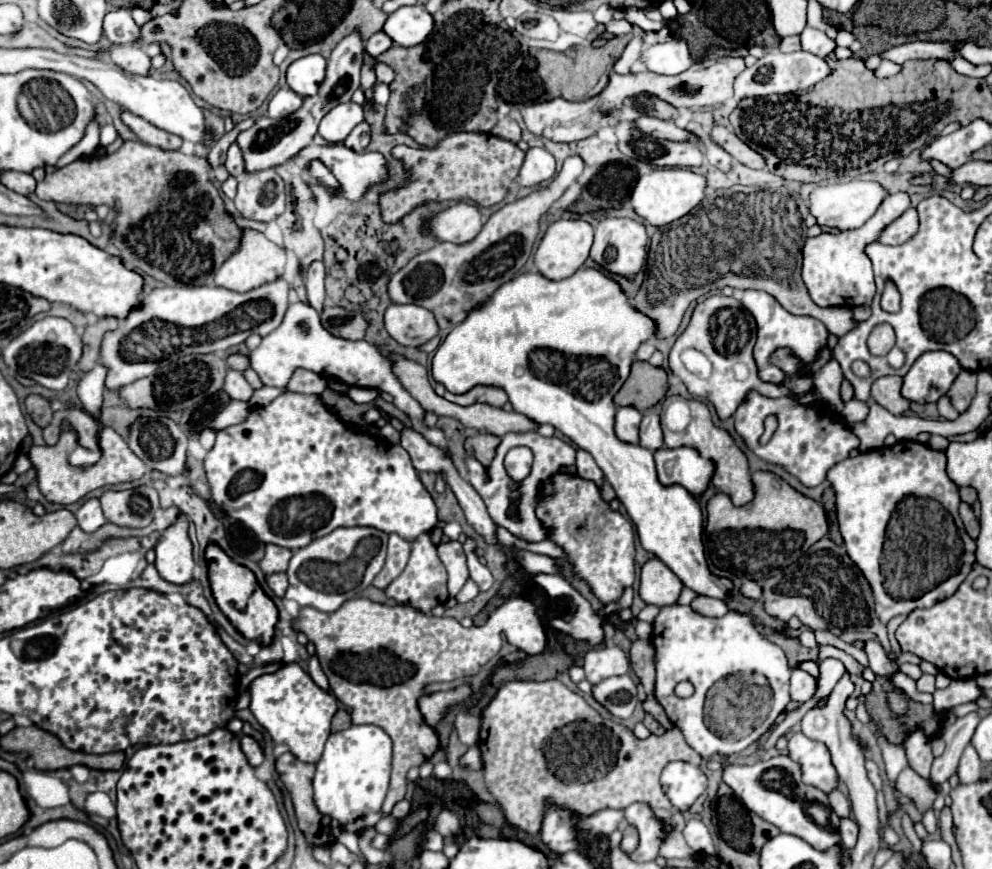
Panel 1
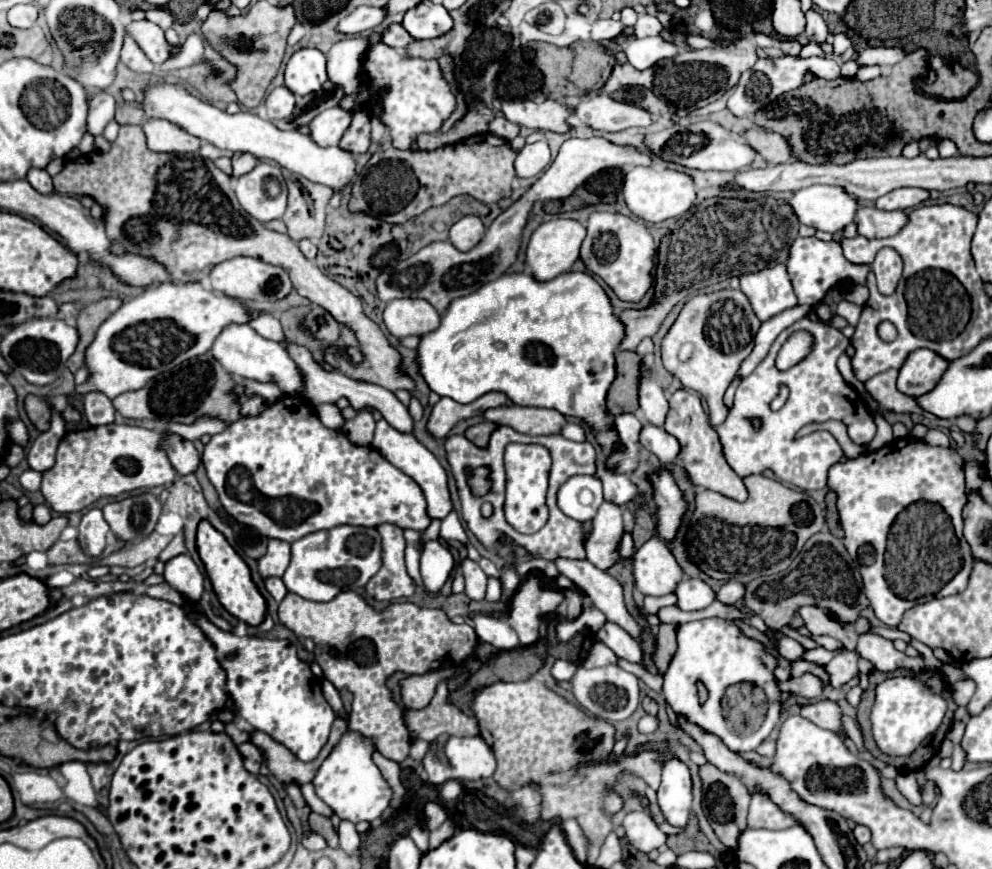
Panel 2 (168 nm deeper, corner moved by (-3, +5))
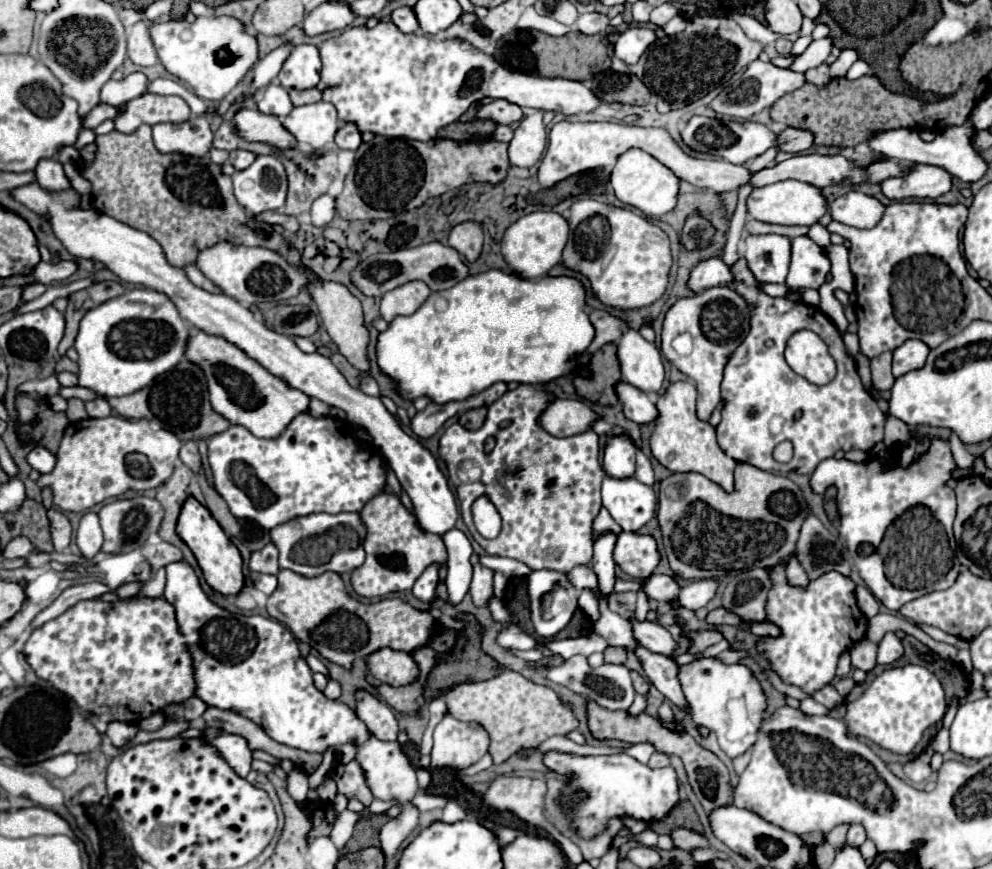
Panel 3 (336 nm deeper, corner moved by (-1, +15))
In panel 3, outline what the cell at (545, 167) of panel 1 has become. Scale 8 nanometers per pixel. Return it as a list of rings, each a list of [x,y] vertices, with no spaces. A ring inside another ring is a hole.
[[[529,112],[513,130],[513,140],[509,142],[509,160],[513,166],[531,168],[541,160],[545,146],[547,132],[543,124],[543,112]]]

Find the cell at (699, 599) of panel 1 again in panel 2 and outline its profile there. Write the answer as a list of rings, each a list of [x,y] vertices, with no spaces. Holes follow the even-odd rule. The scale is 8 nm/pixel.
[[[685,576],[683,582],[675,590],[679,598],[679,608],[681,610],[703,610],[715,600],[715,592],[709,584],[705,584],[699,578],[689,578]]]

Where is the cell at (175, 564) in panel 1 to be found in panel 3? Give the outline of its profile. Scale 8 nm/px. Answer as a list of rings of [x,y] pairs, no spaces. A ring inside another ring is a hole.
[[[173,562],[167,566],[167,586],[163,598],[175,608],[175,620],[179,624],[179,632],[187,642],[187,650],[191,652],[191,660],[195,660],[195,696],[201,698],[207,706],[223,708],[237,712],[263,728],[273,740],[287,744],[291,748],[299,748],[305,752],[325,752],[327,746],[353,744],[357,748],[355,760],[359,760],[363,774],[367,776],[367,786],[371,788],[373,798],[379,800],[397,800],[399,804],[413,800],[417,786],[415,768],[409,764],[407,756],[401,750],[401,744],[383,742],[371,734],[371,730],[355,716],[355,710],[343,702],[329,700],[323,692],[319,692],[313,684],[313,672],[307,666],[305,658],[301,658],[297,642],[289,628],[283,624],[263,618],[263,616],[245,616],[233,614],[219,608],[215,602],[207,598],[193,568],[187,562]]]

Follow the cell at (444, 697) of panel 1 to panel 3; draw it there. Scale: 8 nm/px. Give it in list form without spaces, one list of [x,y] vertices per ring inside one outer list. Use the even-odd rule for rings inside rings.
[[[379,648],[379,652],[371,652],[371,656],[367,656],[365,662],[367,662],[367,670],[379,682],[385,682],[391,686],[409,684],[419,674],[411,654],[391,650],[391,648]]]

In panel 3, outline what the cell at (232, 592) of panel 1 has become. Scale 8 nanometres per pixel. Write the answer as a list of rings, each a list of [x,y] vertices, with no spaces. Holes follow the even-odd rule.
[[[191,496],[181,506],[179,520],[177,520],[177,536],[191,548],[193,556],[199,562],[199,568],[203,570],[203,576],[205,576],[207,584],[213,590],[217,590],[225,596],[235,596],[243,588],[243,582],[245,582],[243,572],[241,572],[243,560],[241,560],[239,550],[225,536],[223,528],[217,524],[217,520],[211,516],[211,512]]]

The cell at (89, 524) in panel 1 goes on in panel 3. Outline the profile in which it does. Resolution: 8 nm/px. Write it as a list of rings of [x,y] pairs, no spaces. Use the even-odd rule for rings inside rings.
[[[87,512],[81,518],[81,524],[77,528],[77,546],[81,550],[83,558],[93,558],[103,544],[103,532],[99,526],[99,516],[95,512]]]

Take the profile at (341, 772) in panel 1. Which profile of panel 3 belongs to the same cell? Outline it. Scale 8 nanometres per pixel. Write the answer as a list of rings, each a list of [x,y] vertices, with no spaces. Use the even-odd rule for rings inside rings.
[[[353,760],[349,762],[347,766],[343,764],[337,764],[333,770],[331,770],[331,776],[335,778],[337,782],[337,790],[341,794],[345,794],[347,798],[359,798],[365,806],[369,806],[373,802],[373,796],[371,796],[371,790],[367,786],[367,780],[365,780],[365,774],[361,770],[361,766]]]

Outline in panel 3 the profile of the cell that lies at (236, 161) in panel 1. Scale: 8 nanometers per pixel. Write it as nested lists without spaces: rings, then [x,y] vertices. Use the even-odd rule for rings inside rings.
[[[233,150],[231,152],[231,158],[229,158],[229,162],[233,164],[233,168],[235,170],[245,170],[247,166],[251,166],[253,164],[253,160],[255,160],[257,156],[253,154],[253,152],[247,152],[247,150]]]

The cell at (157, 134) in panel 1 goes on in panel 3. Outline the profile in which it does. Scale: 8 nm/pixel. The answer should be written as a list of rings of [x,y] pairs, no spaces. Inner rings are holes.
[[[193,116],[185,124],[155,124],[153,140],[159,152],[205,156],[211,150],[213,134],[203,116]]]

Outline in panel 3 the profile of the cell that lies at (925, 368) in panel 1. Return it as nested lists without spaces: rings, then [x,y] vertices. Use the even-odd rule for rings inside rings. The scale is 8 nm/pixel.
[[[907,340],[893,352],[893,376],[903,376],[915,368],[921,368],[927,360],[929,348],[921,340]]]

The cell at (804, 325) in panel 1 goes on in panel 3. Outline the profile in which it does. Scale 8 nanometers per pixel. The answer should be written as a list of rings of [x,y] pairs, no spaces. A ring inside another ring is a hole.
[[[779,234],[747,236],[743,258],[757,280],[785,282],[791,258],[791,238]]]

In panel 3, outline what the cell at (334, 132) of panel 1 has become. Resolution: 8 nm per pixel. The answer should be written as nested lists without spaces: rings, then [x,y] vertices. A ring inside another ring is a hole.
[[[315,102],[297,106],[291,110],[289,116],[281,120],[283,128],[295,136],[299,146],[311,146],[321,150],[333,144],[333,136],[341,126],[341,120],[335,112],[335,106],[329,102]]]

